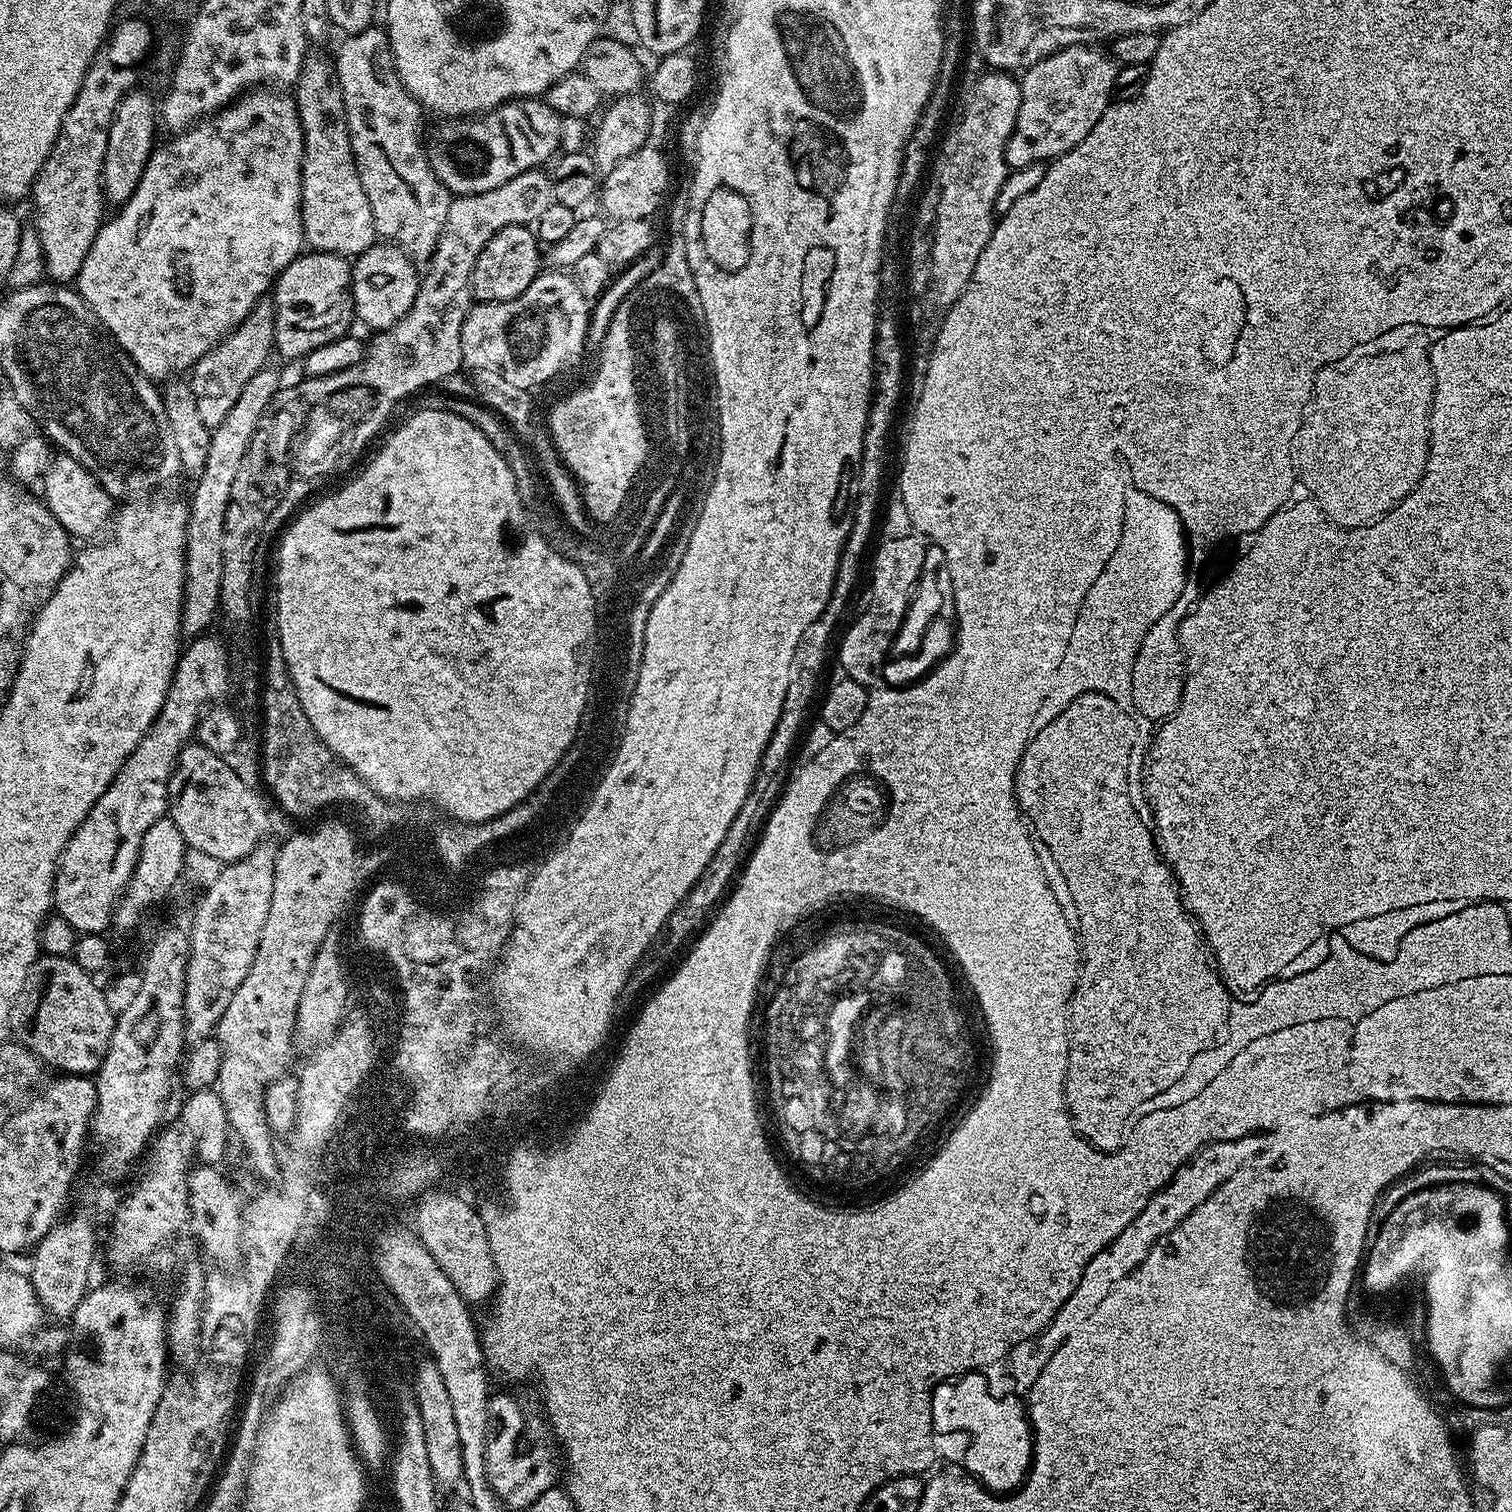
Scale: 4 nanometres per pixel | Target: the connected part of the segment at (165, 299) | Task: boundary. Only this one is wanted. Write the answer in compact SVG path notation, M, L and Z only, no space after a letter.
M249 90L243 96L232 101L226 108L220 109L215 116L209 116L202 120L197 120L192 127L187 128L185 132L173 135L169 144L161 143L159 147L153 151L152 157L146 162L146 170L142 174L142 178L138 182L138 186L134 190L134 194L126 203L119 205L116 217L105 219L100 225L98 234L94 238L94 242L90 246L90 250L86 254L86 258L80 267L80 273L76 275L74 281L75 287L78 289L82 299L88 303L90 310L94 310L94 314L103 324L105 332L116 341L116 345L121 348L126 355L134 361L138 366L138 370L147 376L153 382L168 382L173 378L179 377L181 374L187 373L201 358L210 351L211 348L225 336L230 335L242 321L250 314L252 307L261 303L265 299L264 296L269 295L270 289L275 285L276 279L280 276L282 270L286 270L286 266L290 266L290 262L294 262L296 257L301 255L302 249L305 247L304 227L302 226L302 214L300 213L300 199L302 198L302 158L304 157L304 135L302 134L302 122L298 116L295 99L291 95L283 96L280 90Z

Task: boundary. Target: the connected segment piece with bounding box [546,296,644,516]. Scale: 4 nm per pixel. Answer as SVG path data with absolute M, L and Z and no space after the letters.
M624 296L617 304L616 313L604 332L600 357L596 360L592 377L569 396L554 401L548 412L546 431L559 463L564 463L569 474L576 479L580 487L579 499L583 500L584 509L591 509L592 516L612 516L612 512L616 512L616 504L620 504L620 496L624 496L624 488L628 488L628 476L636 472L636 464L640 464L640 456L644 456L644 436L640 436L640 420L636 420L636 400L632 400L632 360L628 360L628 352L632 352L632 328L636 328L632 320L636 320L636 316L644 316L644 312L640 312L640 308L636 308L636 312L628 312L632 304L640 304L640 300Z

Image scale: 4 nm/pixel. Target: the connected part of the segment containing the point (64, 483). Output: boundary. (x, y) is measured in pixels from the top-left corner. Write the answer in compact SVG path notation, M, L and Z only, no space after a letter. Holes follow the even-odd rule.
M53 455L48 461L48 469L44 471L43 484L42 499L48 505L50 514L54 514L58 522L62 522L69 537L88 542L99 537L109 527L114 515L114 498L101 486L98 478L94 478L94 474L90 474L90 470L82 466L82 462L72 456ZM100 531L102 532L99 534Z

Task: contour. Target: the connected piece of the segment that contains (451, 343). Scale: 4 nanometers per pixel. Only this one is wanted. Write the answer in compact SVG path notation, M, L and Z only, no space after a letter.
M532 168L528 172L518 174L518 178L510 178L510 182L502 182L502 186L494 186L494 190L486 190L482 194L456 196L450 202L450 214L446 214L446 226L442 226L442 234L438 238L432 256L426 261L423 269L420 289L414 298L414 306L393 328L377 331L367 345L364 358L374 358L374 362L384 362L376 366L378 370L388 372L390 380L400 380L400 402L407 401L419 388L428 388L439 380L455 374L464 364L462 354L462 322L466 322L468 311L473 306L472 271L474 262L478 262L478 254L498 234L498 230L506 230L506 226L519 224L535 225L538 218L546 211L546 206L554 203L552 199L553 177L540 168Z

